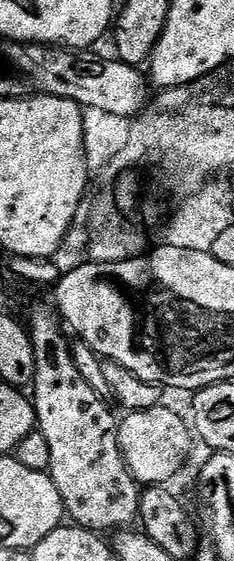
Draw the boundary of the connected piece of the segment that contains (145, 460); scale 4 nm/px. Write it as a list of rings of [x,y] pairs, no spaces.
[[[161,403],[155,405],[152,409],[138,411],[137,413],[129,412],[128,417],[119,422],[120,430],[118,431],[118,443],[124,456],[126,467],[134,475],[134,479],[142,487],[149,485],[167,486],[168,481],[172,481],[180,473],[180,468],[188,461],[188,456],[192,453],[192,441],[194,442],[194,433],[190,428],[189,422],[184,421],[172,409],[167,409],[167,404]]]

